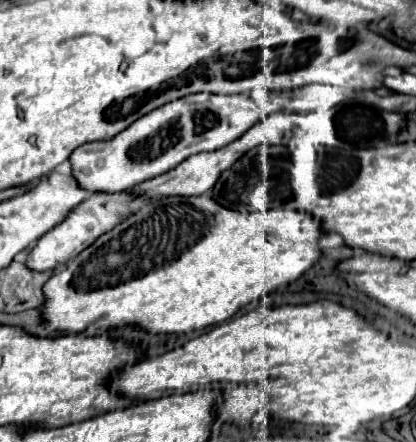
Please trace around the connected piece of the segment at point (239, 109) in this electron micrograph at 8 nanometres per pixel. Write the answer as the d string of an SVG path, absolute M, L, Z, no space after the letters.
M197 92L191 96L183 96L181 100L167 102L149 114L141 116L135 120L129 128L113 136L111 140L101 140L101 142L87 142L79 146L71 154L71 166L73 166L73 176L77 178L81 188L87 188L91 192L117 192L117 190L127 190L133 188L135 184L141 184L145 180L151 180L155 176L161 176L167 170L173 170L177 164L187 160L193 154L199 152L211 152L227 146L229 142L241 138L255 122L261 120L261 110L255 104L255 100L247 94L209 94L209 92Z

